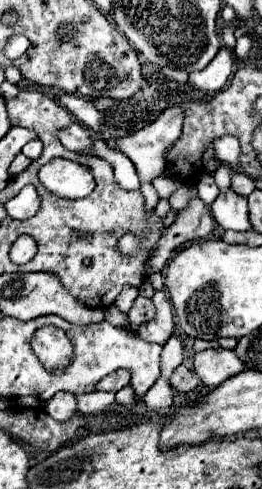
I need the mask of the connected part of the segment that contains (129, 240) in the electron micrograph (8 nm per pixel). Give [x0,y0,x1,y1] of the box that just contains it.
[120,235,141,253]

